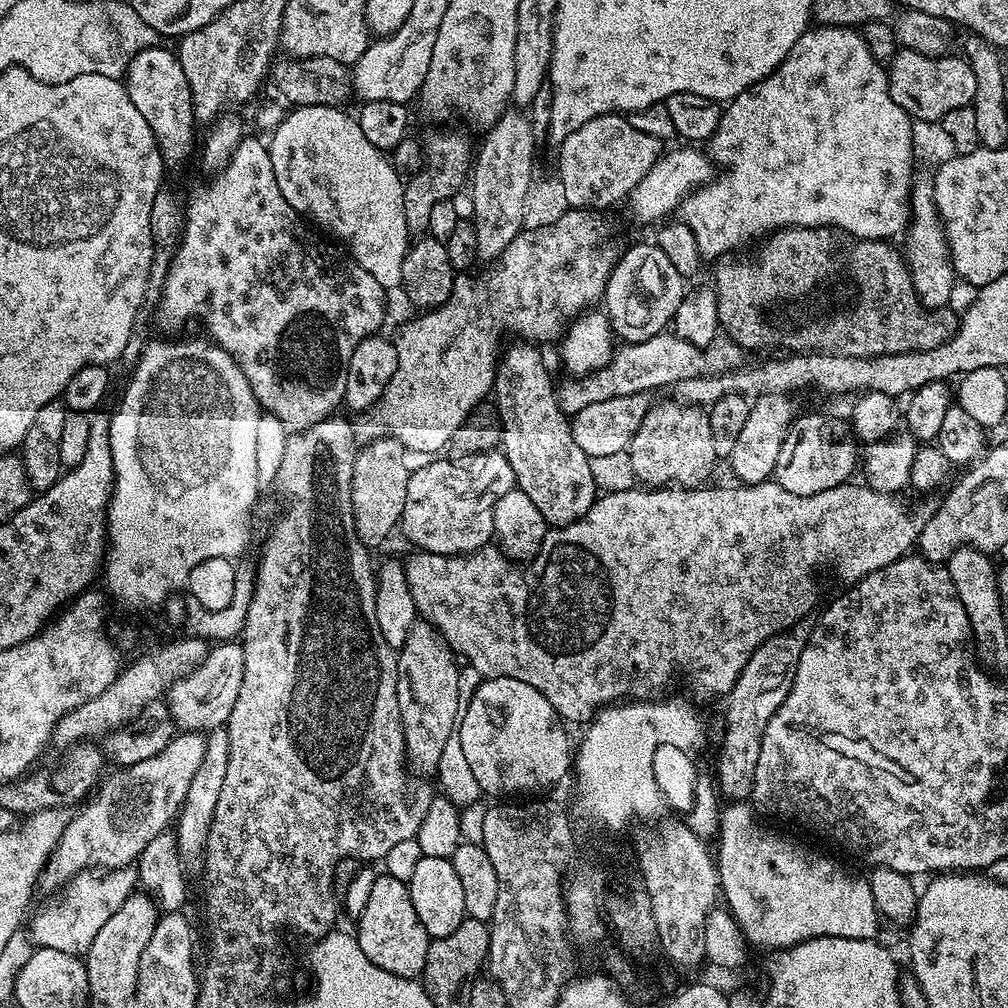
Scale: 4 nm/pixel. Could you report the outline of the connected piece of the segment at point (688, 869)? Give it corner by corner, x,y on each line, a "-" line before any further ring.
683,819
662,821
656,840
660,843
660,852
653,856
651,839
646,838
634,846
638,852
639,871
648,878
660,952
676,968
696,968
706,960
702,942
704,923
718,900
716,861
709,845
699,840

